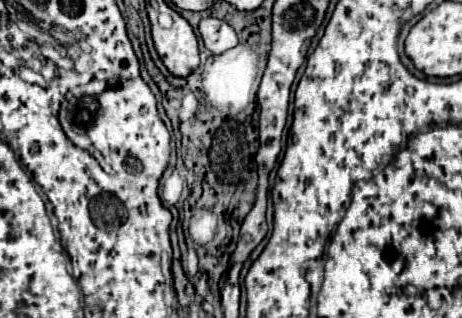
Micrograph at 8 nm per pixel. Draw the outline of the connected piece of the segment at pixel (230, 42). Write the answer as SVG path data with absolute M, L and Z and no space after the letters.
M202 20L198 30L204 46L212 54L222 54L228 48L234 48L238 44L236 32L224 20Z

